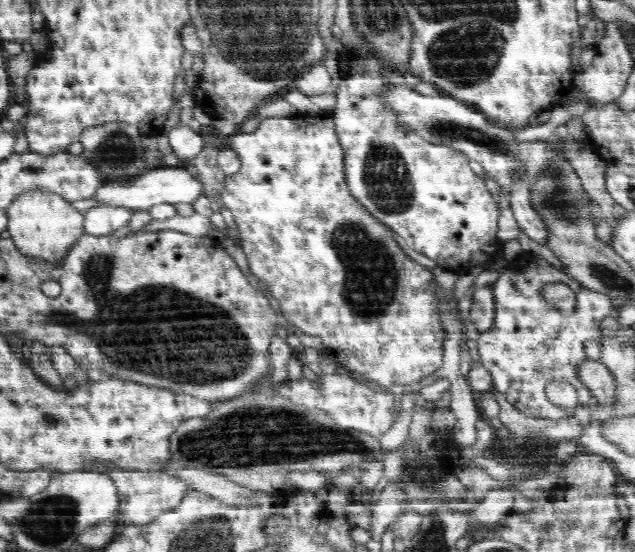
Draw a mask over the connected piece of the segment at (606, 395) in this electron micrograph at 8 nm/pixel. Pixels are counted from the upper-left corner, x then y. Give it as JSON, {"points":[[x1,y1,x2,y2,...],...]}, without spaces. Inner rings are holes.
{"points":[[584,359,577,368,577,377,602,405,611,405,617,397,616,381,600,361]]}

